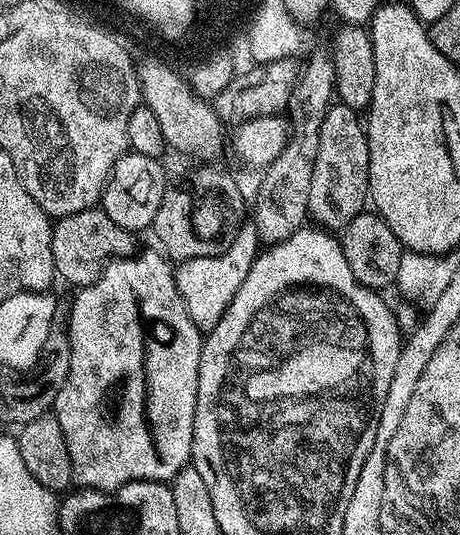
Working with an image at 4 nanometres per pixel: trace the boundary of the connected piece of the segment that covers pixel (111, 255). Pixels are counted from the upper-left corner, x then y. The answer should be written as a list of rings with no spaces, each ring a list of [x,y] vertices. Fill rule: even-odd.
[[[100,206],[59,217],[52,225],[52,253],[56,276],[73,284],[73,289],[76,290],[90,286],[104,273],[104,265],[109,260],[133,255],[138,248],[136,240],[133,233],[118,226],[118,222],[112,221],[110,214],[106,214]]]

